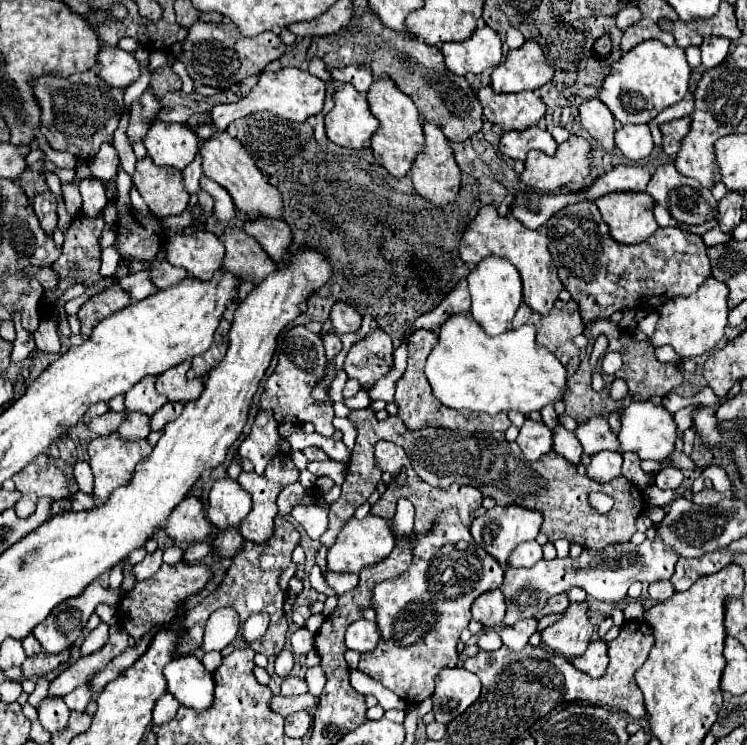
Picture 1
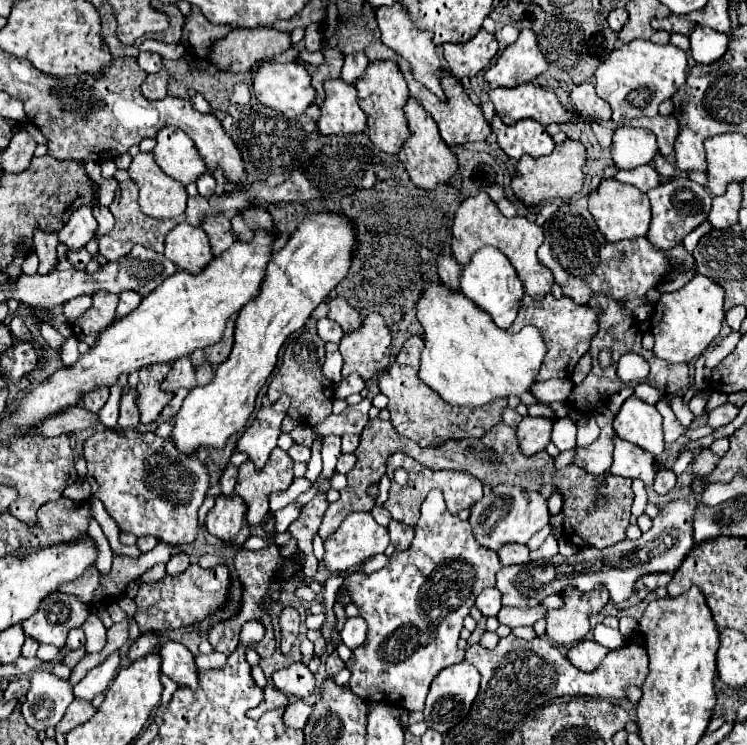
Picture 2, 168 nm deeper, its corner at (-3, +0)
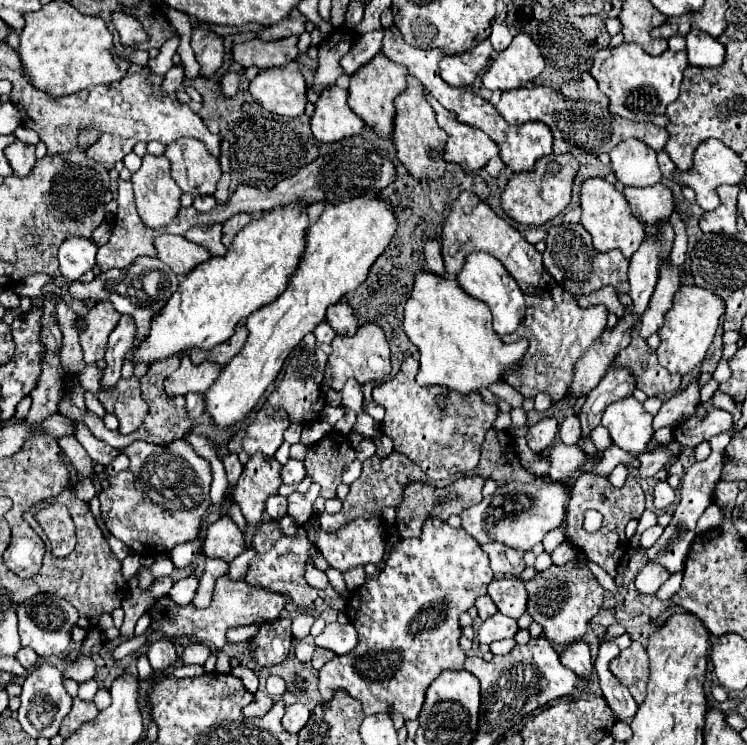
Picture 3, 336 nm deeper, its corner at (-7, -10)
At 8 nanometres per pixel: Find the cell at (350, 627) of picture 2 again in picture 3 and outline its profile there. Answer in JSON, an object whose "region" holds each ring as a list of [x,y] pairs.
{"region":[[[334,622],[334,624],[328,624],[324,628],[324,632],[314,638],[314,642],[316,642],[316,646],[328,648],[328,650],[342,656],[342,654],[352,652],[352,648],[356,648],[358,632],[356,632],[356,628],[352,624],[342,626],[342,624]]]}

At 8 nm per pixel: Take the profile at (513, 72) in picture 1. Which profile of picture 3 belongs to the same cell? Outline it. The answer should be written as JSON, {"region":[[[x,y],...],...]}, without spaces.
{"region":[[[518,34],[482,76],[488,90],[516,90],[530,84],[542,70],[544,58],[528,34]]]}

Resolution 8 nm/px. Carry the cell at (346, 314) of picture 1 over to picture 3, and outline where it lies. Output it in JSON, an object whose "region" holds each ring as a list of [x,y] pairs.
{"region":[[[338,302],[334,306],[328,308],[328,314],[326,314],[326,322],[342,336],[354,336],[356,330],[358,330],[358,322],[352,314],[352,308],[344,302]]]}

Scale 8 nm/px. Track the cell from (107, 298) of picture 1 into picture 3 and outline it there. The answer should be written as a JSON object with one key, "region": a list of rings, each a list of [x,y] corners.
{"region":[[[98,302],[84,318],[80,326],[80,344],[86,364],[102,360],[108,346],[108,336],[120,320],[120,312],[108,302]]]}

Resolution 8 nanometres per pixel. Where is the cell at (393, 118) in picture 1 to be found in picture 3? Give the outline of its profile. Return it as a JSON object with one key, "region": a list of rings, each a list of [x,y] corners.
{"region":[[[382,52],[372,60],[372,64],[362,66],[352,78],[350,78],[350,90],[348,90],[348,104],[352,112],[356,112],[366,124],[370,124],[372,132],[376,132],[382,138],[392,138],[392,124],[396,116],[394,100],[400,96],[400,90],[404,90],[408,78],[408,68],[388,60]]]}

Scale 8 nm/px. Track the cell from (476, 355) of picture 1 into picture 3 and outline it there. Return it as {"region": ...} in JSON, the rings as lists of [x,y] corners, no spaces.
{"region":[[[420,272],[416,276],[412,296],[404,308],[404,330],[420,350],[420,370],[416,374],[416,382],[420,386],[446,386],[462,396],[504,382],[504,372],[508,372],[508,368],[522,368],[522,358],[528,350],[528,340],[512,344],[502,342],[502,338],[492,330],[492,316],[486,304],[468,296],[456,280],[434,276],[432,272]]]}

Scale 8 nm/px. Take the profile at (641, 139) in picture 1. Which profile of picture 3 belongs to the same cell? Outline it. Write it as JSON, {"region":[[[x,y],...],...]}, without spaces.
{"region":[[[624,140],[612,152],[614,176],[624,186],[650,186],[662,180],[656,152],[642,140]]]}

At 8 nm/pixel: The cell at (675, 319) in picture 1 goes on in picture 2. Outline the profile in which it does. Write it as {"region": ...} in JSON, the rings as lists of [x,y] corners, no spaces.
{"region":[[[696,274],[684,288],[662,294],[650,316],[650,332],[656,338],[654,354],[672,364],[698,358],[708,344],[718,336],[724,320],[724,290],[710,278]]]}

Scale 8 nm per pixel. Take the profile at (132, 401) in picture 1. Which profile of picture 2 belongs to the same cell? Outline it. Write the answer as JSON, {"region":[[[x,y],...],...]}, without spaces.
{"region":[[[152,364],[140,370],[138,382],[138,408],[140,408],[140,422],[152,424],[158,420],[162,408],[172,400],[172,392],[164,392],[160,388],[164,376],[168,374],[170,364]]]}

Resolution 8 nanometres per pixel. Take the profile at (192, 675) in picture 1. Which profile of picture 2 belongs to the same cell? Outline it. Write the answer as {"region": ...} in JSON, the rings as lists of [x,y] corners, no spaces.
{"region":[[[166,640],[160,644],[158,648],[158,656],[160,656],[160,672],[170,676],[174,682],[184,684],[184,686],[192,686],[192,690],[196,688],[196,664],[194,664],[194,656],[190,654],[190,650],[174,640]]]}

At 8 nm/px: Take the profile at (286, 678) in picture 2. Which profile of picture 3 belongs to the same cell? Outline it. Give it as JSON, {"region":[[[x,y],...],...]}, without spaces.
{"region":[[[270,676],[268,678],[268,682],[266,682],[266,690],[268,690],[268,694],[272,696],[272,698],[276,698],[276,696],[282,696],[284,692],[286,692],[286,682],[280,678],[280,676]]]}

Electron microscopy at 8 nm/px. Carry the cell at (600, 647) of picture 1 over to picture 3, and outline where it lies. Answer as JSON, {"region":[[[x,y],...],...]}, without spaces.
{"region":[[[578,640],[570,646],[566,646],[560,660],[566,668],[574,670],[582,678],[590,678],[590,674],[594,670],[594,664],[592,664],[592,658],[590,658],[590,648],[584,640]]]}

